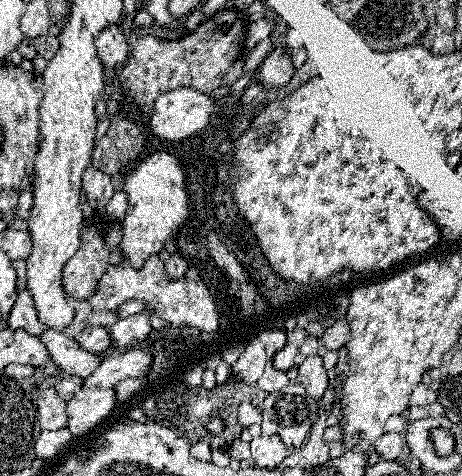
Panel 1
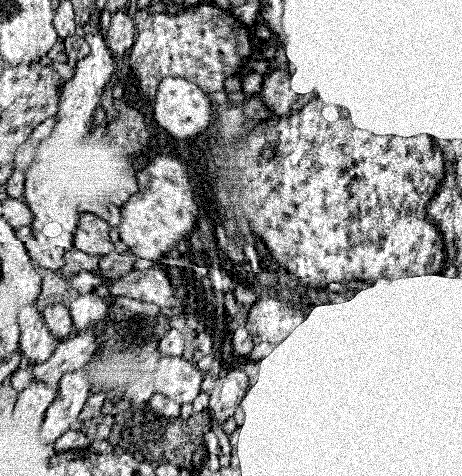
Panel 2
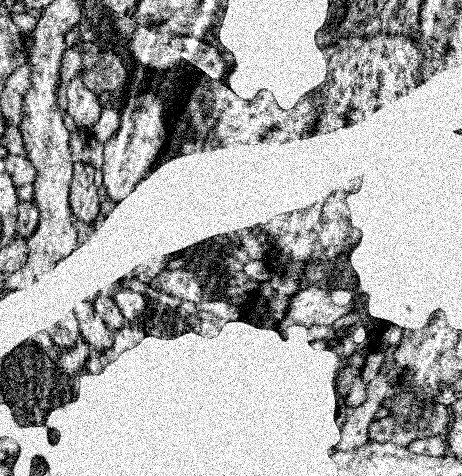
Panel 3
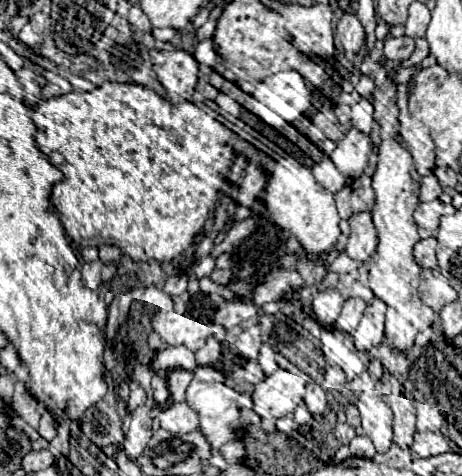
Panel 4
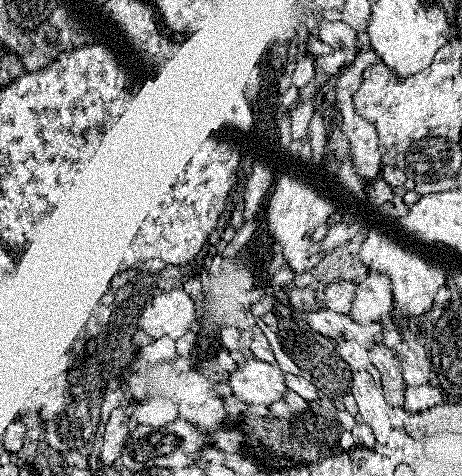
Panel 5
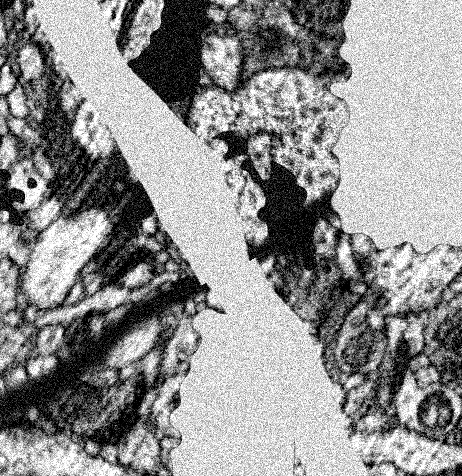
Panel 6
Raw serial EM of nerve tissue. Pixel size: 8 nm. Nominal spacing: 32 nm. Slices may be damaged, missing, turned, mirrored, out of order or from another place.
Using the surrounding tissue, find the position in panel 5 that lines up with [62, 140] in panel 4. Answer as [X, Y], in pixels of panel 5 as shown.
[1, 143]

